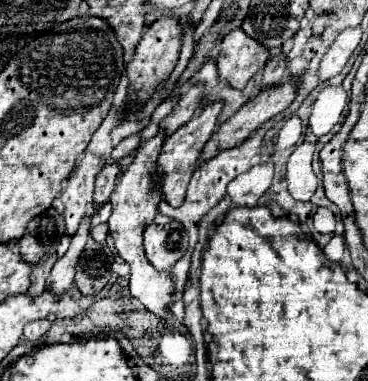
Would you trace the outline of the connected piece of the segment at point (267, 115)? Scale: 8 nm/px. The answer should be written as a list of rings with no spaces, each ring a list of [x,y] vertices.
[[[288,80],[288,82],[282,84],[280,88],[268,88],[268,92],[260,92],[254,100],[246,102],[234,116],[230,116],[230,118],[210,136],[210,140],[206,142],[206,146],[204,146],[202,154],[200,154],[200,158],[202,158],[202,160],[210,160],[210,158],[218,156],[222,150],[228,150],[228,148],[238,146],[238,144],[244,142],[256,128],[260,128],[266,120],[270,120],[272,116],[284,112],[284,110],[292,104],[294,96],[296,96],[296,80]]]

